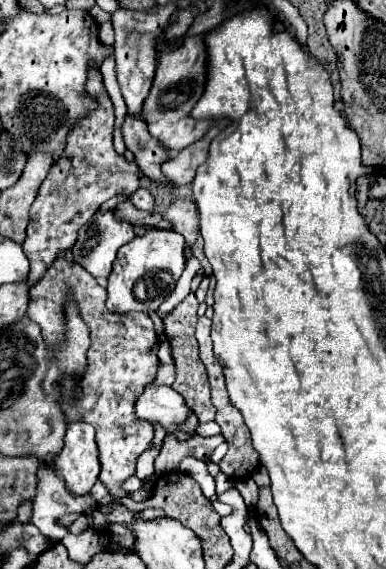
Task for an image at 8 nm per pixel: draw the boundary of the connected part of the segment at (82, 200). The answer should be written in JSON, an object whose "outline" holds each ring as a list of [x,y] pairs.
{"outline":[[[89,63],[85,93],[97,99],[97,111],[91,111],[89,115],[85,115],[85,119],[81,119],[81,123],[77,123],[77,127],[73,127],[61,159],[53,163],[47,179],[37,193],[37,199],[31,205],[31,221],[27,239],[23,243],[23,251],[31,263],[29,285],[41,279],[41,275],[53,263],[61,249],[69,249],[75,243],[79,227],[85,225],[107,199],[119,193],[129,197],[139,187],[137,163],[127,163],[125,157],[117,155],[113,149],[113,103],[95,63]]]}

